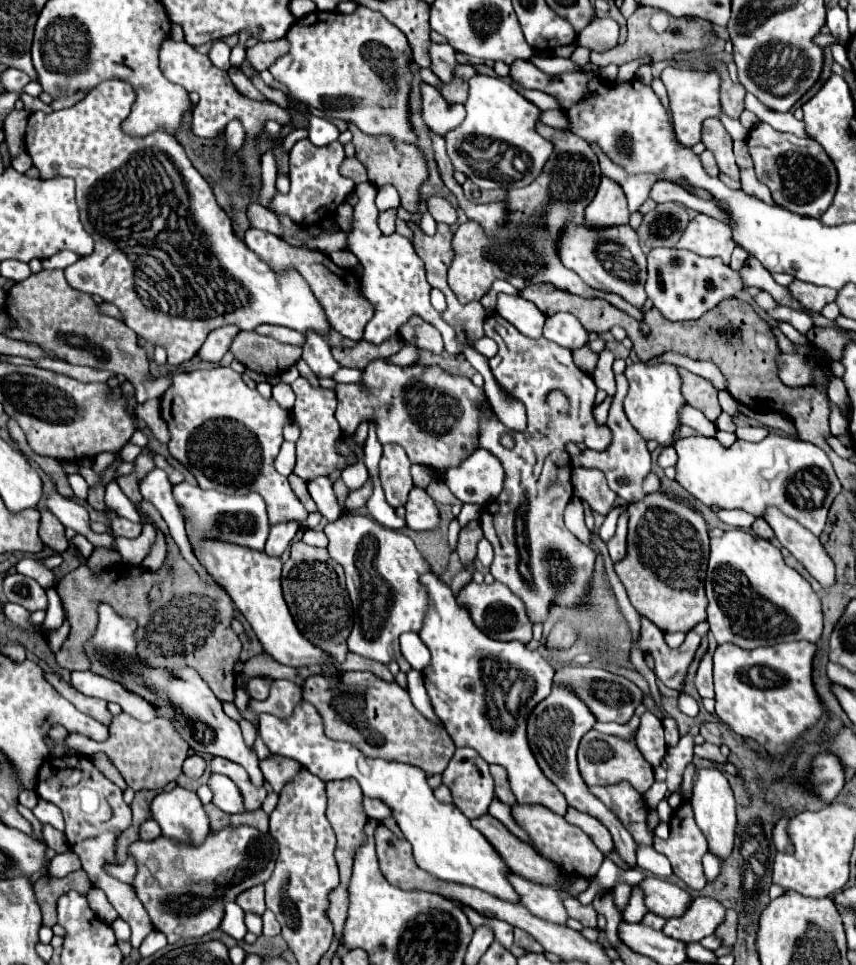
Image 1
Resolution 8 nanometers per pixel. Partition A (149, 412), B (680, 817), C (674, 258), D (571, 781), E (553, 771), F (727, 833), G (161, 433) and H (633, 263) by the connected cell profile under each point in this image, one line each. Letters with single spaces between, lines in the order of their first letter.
A G
B
C
D E
F
H

